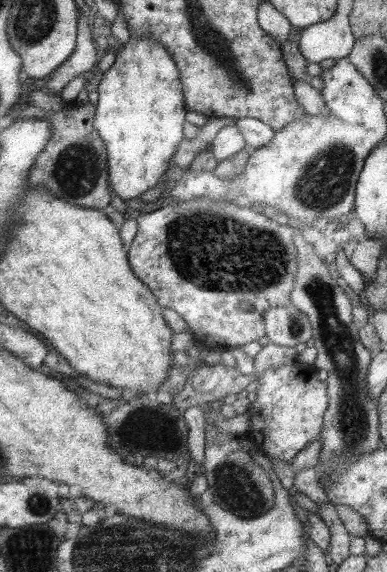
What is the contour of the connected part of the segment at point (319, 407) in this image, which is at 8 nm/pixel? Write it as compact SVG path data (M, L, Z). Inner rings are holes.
M295 361L285 366L269 366L257 375L251 374L253 380L257 381L256 397L247 410L249 429L244 436L255 443L270 462L290 464L295 454L322 433L328 401L325 382L315 379L315 370L313 365L311 373L310 365Z

